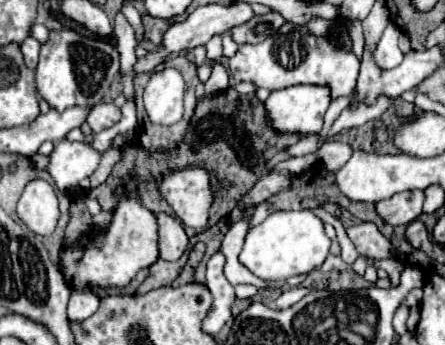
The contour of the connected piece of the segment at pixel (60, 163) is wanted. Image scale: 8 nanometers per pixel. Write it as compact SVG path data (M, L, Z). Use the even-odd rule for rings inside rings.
M60 141L52 155L46 171L56 181L60 191L72 191L84 177L90 177L98 167L100 153L86 143Z

